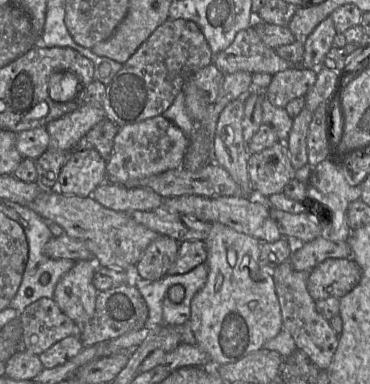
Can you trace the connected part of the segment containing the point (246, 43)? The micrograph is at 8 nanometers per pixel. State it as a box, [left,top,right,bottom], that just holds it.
[212,25,295,76]

